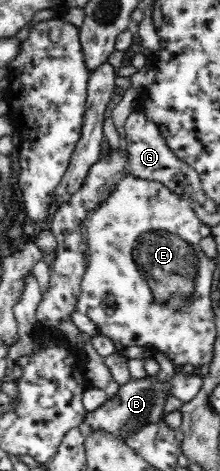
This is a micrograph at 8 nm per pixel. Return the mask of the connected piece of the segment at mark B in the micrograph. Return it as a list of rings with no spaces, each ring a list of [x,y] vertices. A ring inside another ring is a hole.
[[[146,374],[146,378],[140,378],[140,380],[133,376],[130,377],[124,385],[120,386],[120,390],[112,399],[87,414],[82,428],[80,428],[80,435],[88,438],[92,434],[104,432],[125,443],[138,428],[148,426],[148,424],[158,424],[160,420],[163,420],[168,396],[174,395],[172,395],[172,385],[169,380],[160,381],[156,376],[157,374]]]

